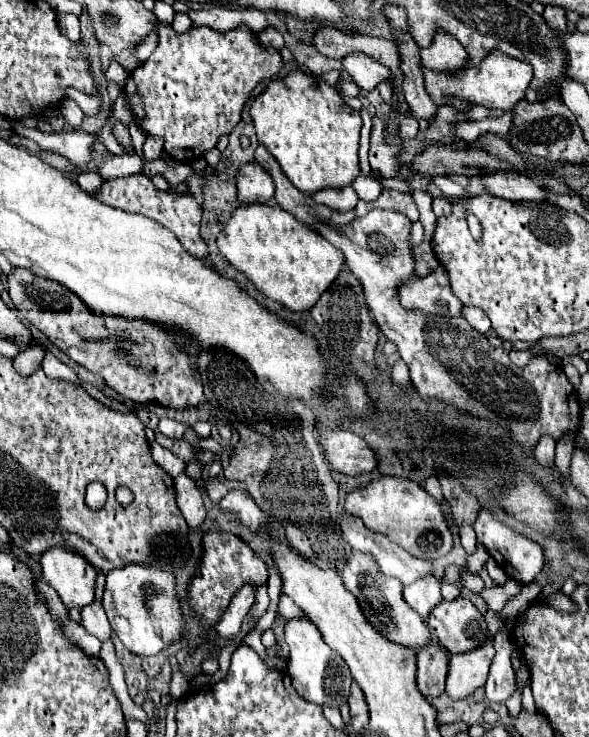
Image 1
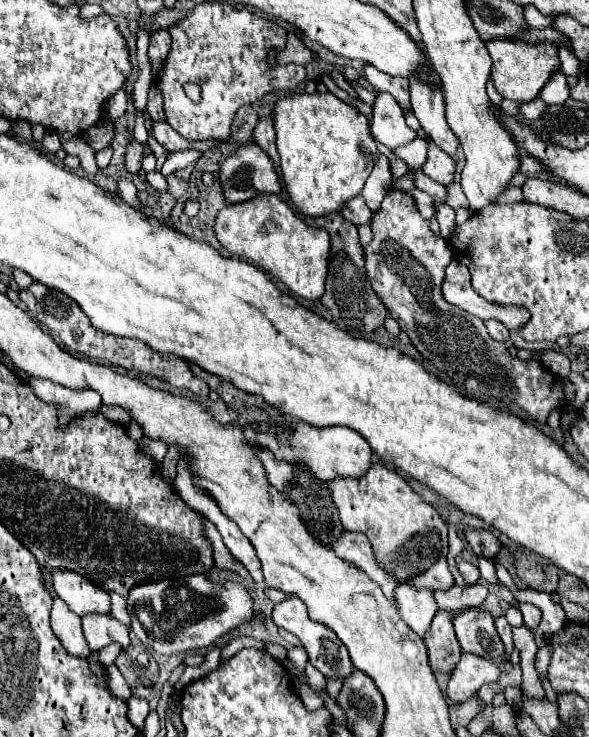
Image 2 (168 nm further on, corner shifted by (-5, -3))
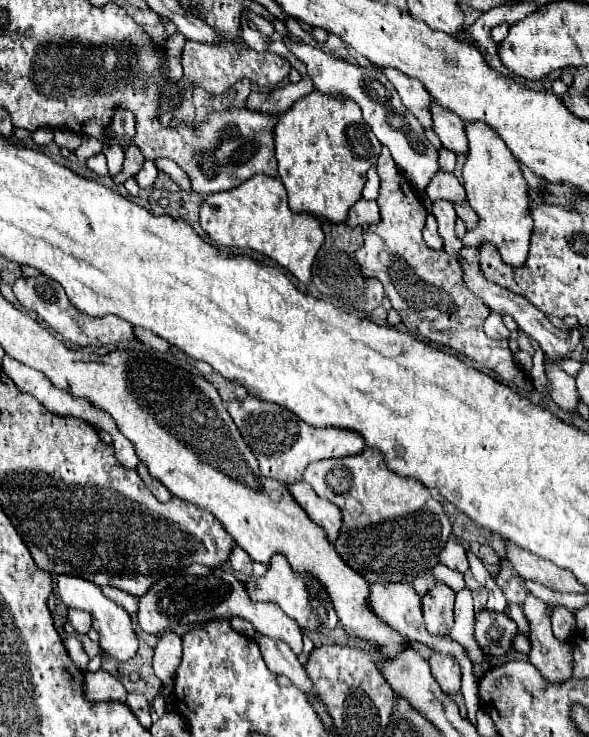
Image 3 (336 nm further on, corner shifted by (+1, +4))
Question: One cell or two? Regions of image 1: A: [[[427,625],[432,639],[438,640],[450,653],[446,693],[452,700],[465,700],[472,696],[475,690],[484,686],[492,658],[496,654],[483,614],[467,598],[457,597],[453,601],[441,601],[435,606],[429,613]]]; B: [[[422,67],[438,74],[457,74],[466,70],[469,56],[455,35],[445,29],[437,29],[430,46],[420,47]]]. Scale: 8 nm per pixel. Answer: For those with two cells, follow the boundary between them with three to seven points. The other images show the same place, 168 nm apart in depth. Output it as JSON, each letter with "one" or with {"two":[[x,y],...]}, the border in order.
{"A":{"two":[[489,634],[484,642],[475,649],[450,653]]},"B":"one"}

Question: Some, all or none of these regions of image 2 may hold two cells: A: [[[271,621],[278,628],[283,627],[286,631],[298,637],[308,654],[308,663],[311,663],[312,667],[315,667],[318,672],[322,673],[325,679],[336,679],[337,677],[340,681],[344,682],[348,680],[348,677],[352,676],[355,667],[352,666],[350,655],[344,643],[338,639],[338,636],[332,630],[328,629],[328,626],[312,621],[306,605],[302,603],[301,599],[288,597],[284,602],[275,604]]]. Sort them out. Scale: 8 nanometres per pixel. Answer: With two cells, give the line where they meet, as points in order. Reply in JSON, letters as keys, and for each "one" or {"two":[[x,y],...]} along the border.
{"A":"one"}

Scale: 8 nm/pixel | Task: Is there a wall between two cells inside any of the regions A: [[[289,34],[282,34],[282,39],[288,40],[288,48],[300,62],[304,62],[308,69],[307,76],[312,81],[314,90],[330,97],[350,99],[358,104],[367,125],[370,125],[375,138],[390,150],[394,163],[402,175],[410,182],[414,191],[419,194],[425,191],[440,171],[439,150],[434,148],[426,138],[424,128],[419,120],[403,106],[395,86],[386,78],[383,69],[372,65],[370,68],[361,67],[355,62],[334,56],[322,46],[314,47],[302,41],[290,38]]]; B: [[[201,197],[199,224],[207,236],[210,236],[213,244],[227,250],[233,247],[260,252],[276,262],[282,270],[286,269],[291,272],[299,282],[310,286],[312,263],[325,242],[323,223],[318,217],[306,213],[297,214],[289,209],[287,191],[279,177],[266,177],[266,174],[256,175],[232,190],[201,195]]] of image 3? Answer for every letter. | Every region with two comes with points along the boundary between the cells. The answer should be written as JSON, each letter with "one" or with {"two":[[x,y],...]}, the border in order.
{"A":"one","B":"one"}

